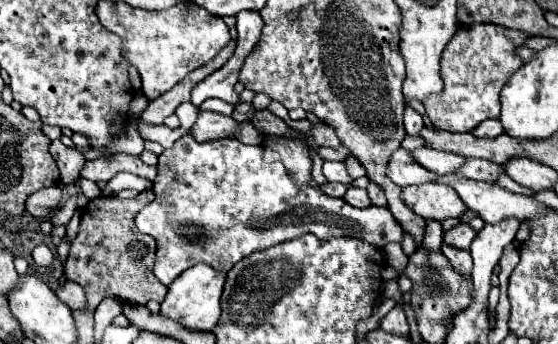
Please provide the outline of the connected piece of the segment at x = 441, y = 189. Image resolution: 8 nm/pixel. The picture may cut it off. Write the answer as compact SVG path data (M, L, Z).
M440 183L404 187L401 197L407 207L424 219L444 221L448 217L462 217L466 213L466 205L462 205L458 193Z

